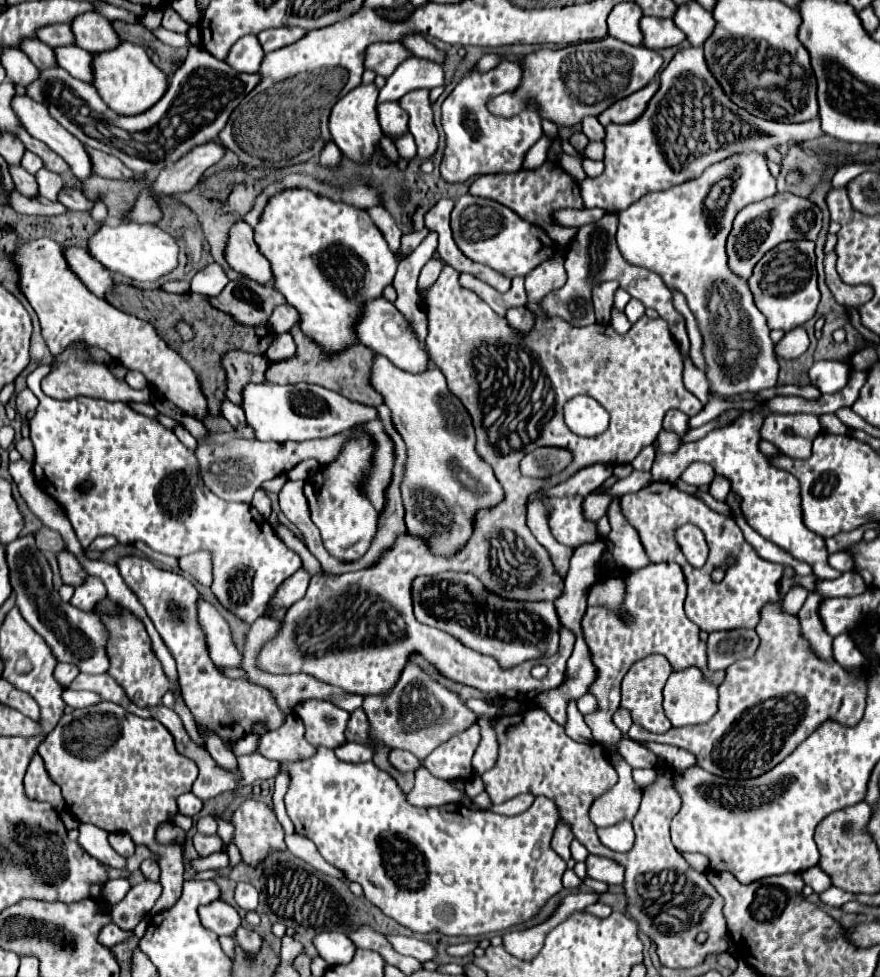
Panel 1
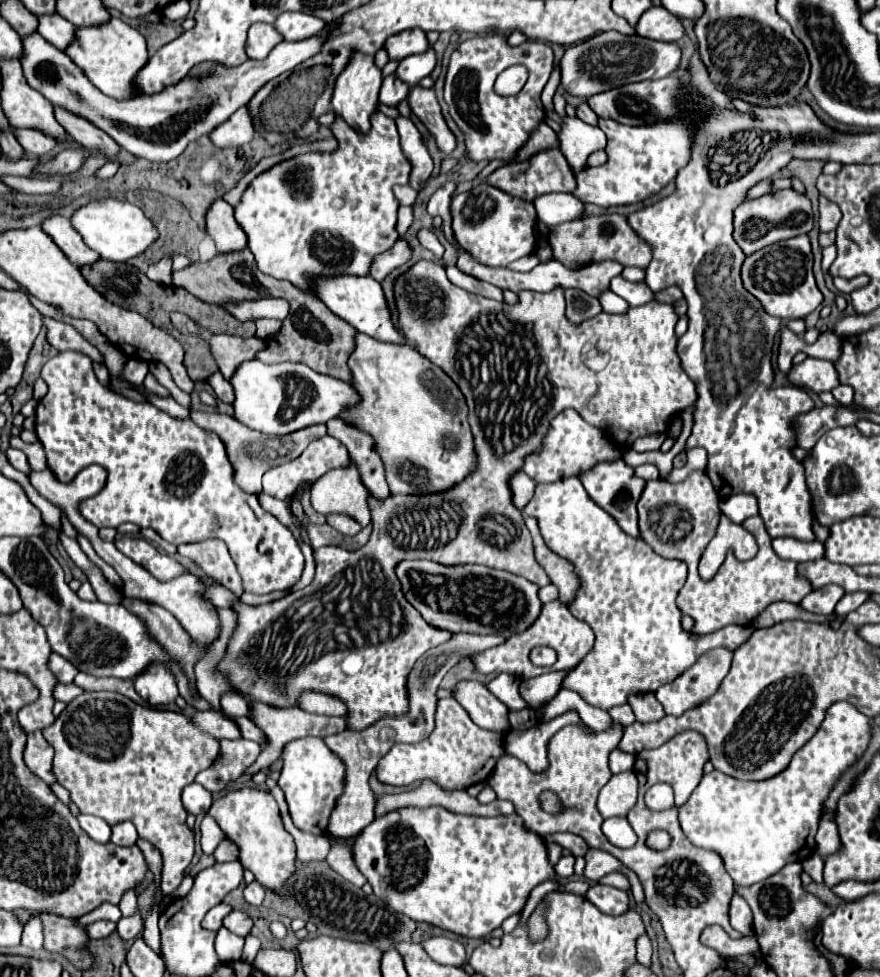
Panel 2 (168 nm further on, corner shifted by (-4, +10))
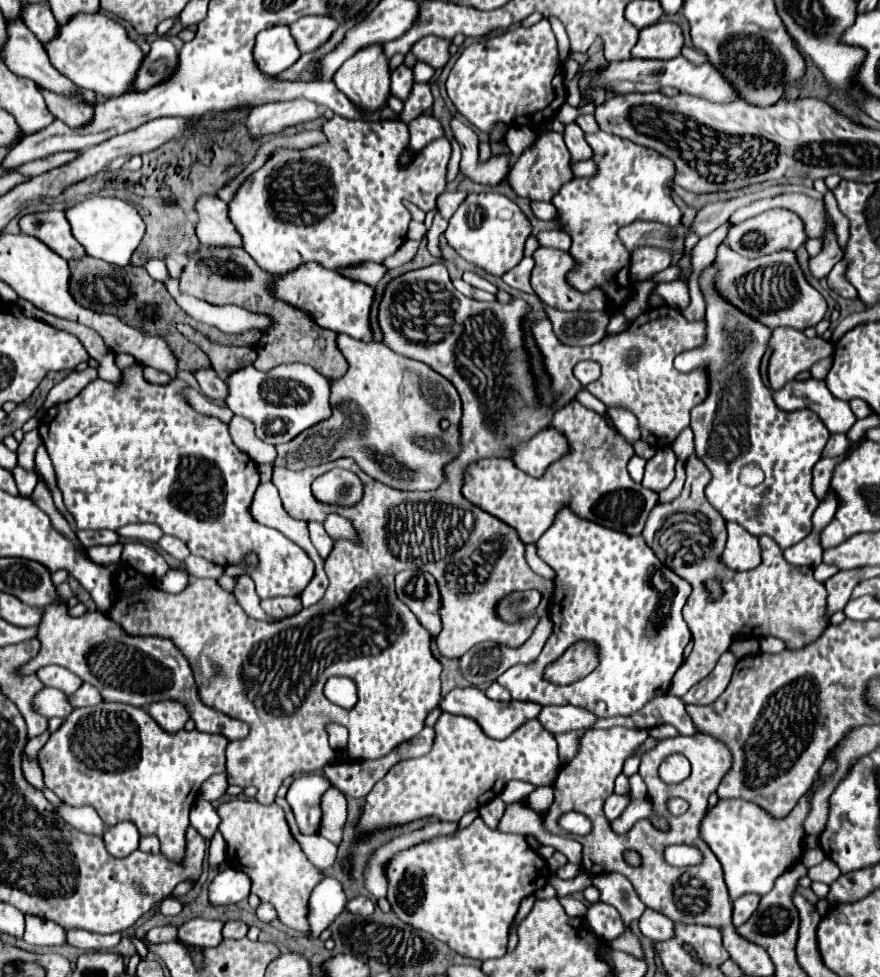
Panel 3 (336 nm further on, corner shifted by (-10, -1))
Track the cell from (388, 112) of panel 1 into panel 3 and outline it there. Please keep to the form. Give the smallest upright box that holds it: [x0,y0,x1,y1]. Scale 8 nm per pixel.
[391,64,413,102]

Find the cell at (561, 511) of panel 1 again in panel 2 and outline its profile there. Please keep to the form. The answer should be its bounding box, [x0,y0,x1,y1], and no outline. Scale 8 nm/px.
[523,477,755,711]

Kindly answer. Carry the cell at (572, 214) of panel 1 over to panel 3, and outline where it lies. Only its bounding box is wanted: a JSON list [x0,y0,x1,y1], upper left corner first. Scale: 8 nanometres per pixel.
[531,202,559,220]

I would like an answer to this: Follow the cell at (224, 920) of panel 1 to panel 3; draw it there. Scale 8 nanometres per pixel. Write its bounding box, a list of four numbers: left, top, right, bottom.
[179,918,223,946]

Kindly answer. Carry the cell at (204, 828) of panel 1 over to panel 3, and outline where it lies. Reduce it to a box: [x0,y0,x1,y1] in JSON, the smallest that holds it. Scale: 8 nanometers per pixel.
[217,800,323,932]

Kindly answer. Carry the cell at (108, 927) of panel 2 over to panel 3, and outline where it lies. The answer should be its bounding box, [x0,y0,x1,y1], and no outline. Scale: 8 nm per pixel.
[67,930,121,950]

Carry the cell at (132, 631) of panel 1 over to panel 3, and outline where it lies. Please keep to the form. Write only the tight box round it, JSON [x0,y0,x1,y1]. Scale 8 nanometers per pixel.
[147,700,189,732]

